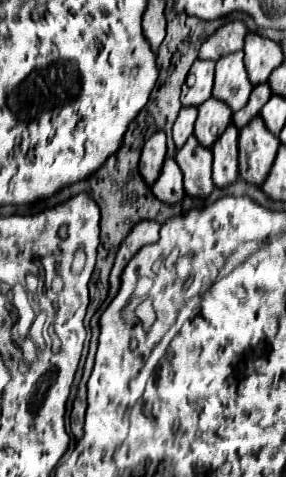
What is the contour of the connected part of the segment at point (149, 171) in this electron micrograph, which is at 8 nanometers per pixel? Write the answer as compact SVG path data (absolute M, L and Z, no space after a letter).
M155 132L143 146L141 160L139 160L139 172L147 184L153 184L161 170L161 162L165 160L165 154L167 154L165 140L167 140L165 132Z

